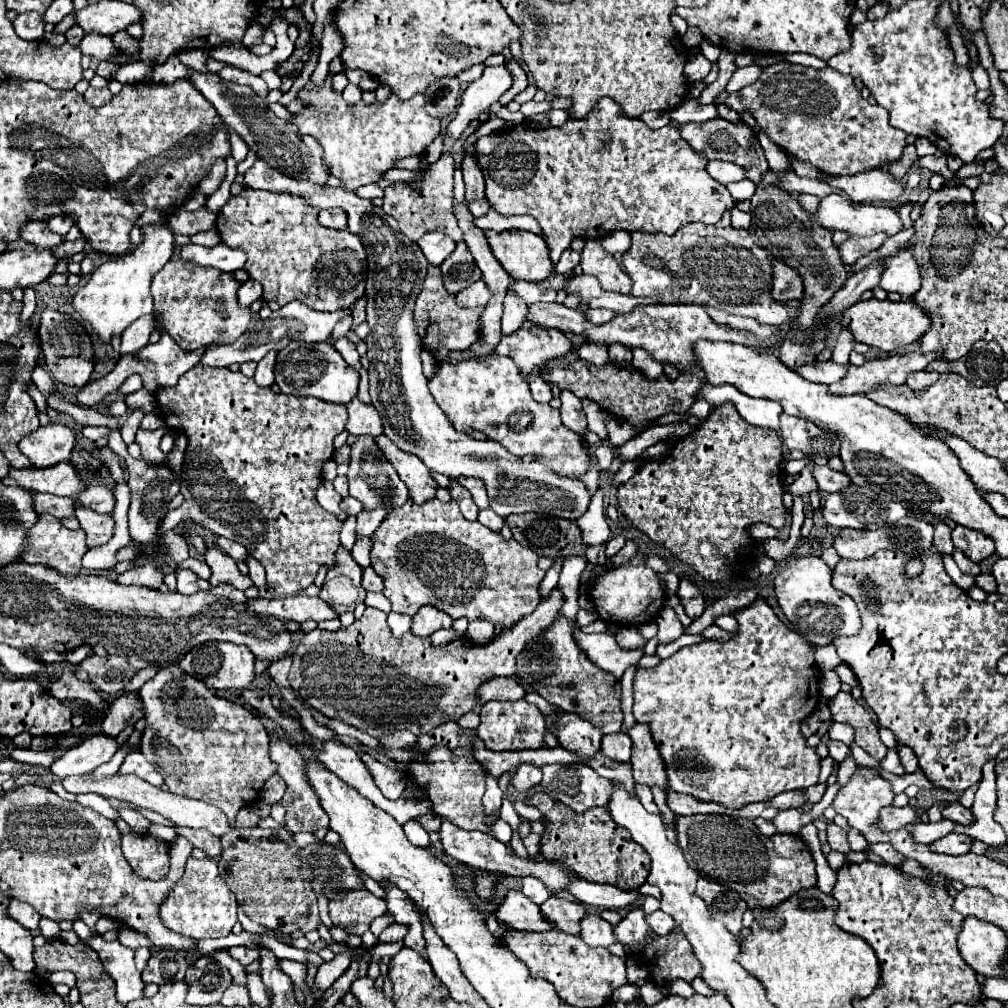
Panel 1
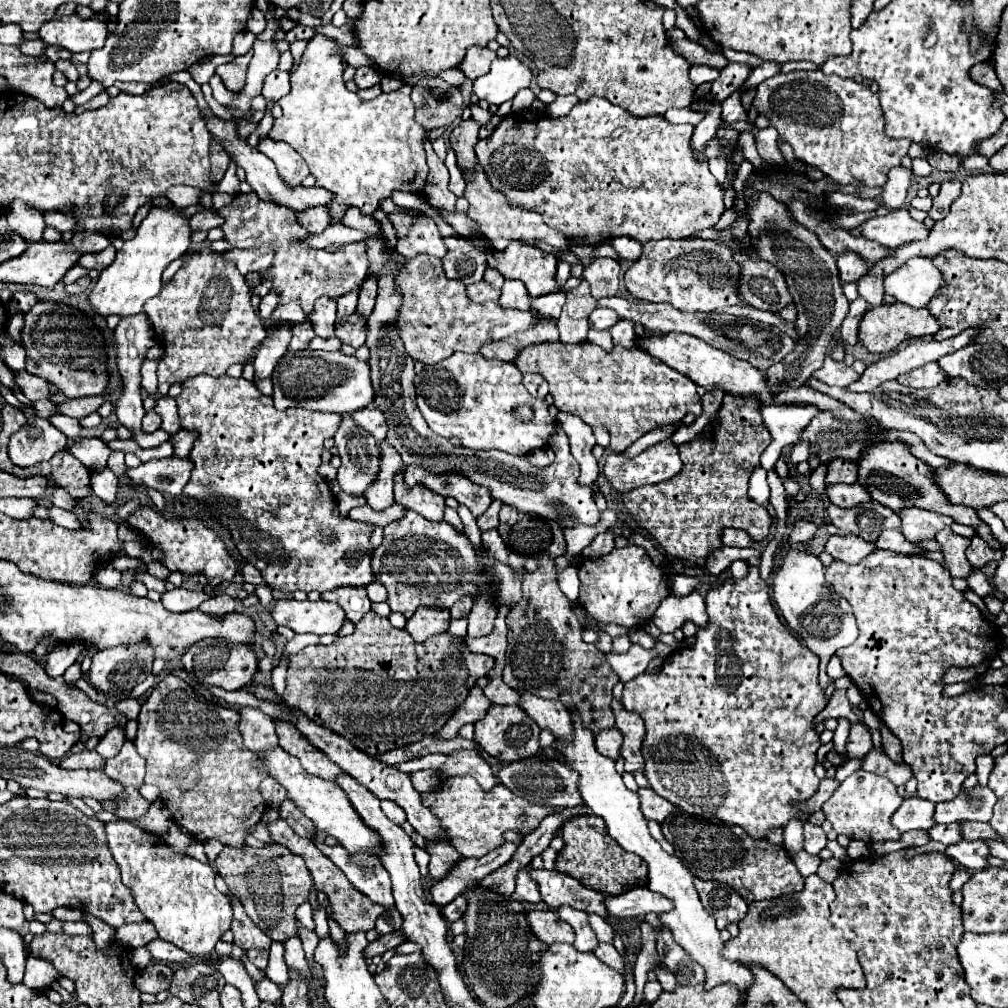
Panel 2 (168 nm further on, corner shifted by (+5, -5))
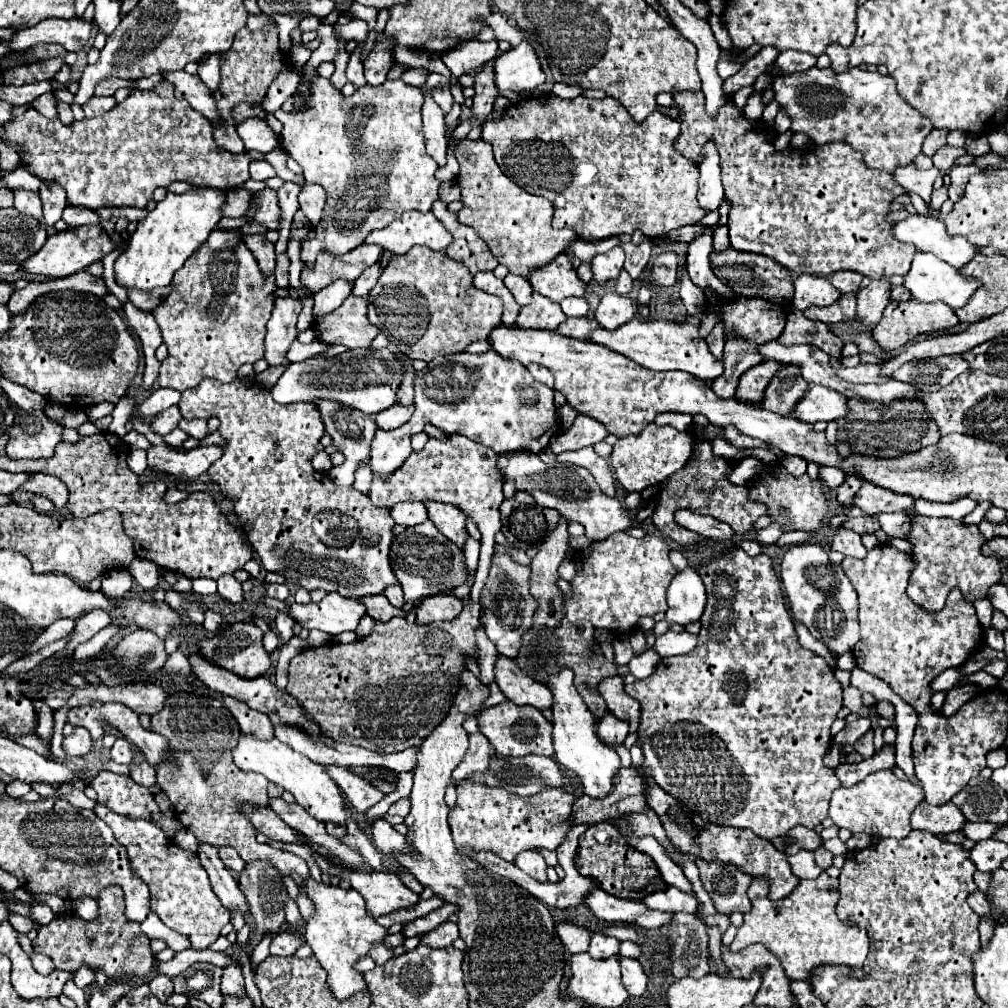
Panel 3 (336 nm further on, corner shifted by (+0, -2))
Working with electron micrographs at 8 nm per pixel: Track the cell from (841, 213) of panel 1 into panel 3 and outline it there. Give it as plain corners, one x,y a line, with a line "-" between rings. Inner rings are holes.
908,214
904,220
892,224
892,234
900,242
914,244
918,252
932,252
954,268
962,268
978,252
962,236
948,236
940,218
922,214

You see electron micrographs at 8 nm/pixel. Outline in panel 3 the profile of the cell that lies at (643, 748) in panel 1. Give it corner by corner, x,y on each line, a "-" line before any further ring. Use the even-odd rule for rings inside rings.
620,676
606,678
604,682
598,684
598,692
606,700
610,714
626,720
630,724
630,732
638,732
642,712
638,702
624,692
624,680

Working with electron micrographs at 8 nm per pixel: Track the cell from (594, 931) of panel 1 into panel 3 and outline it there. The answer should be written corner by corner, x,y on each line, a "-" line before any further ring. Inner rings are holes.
616,956
618,962
620,962
620,970
622,970
622,982
628,990
630,996
642,996
644,990
646,990
646,982
648,982
648,976
644,974
642,966
638,960
632,960
632,958
624,958
624,956

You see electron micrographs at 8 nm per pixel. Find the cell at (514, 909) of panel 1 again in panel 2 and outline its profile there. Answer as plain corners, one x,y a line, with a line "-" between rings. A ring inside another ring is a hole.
529,911
527,919
533,933
543,943
573,943
573,927
567,921
561,921
553,911

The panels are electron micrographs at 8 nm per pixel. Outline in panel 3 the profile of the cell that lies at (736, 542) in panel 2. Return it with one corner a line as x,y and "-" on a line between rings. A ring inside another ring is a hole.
680,510
676,514
676,518
678,518
680,526
696,530
698,534
702,534
706,538
714,538
720,542
732,542
732,538
734,538
734,530
726,522
716,520
712,516
700,516
700,514
690,514
690,512

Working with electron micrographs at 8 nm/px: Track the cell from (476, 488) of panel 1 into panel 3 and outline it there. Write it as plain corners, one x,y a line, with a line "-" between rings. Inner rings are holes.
452,434
448,436
446,442
430,438
426,446
420,452
412,452
408,460
390,478
382,480
374,476
368,496
374,506
384,506
384,508
394,506
396,502
422,502
422,500
438,500
462,508
464,514
468,514
482,532
482,548
480,548
476,580
470,590
470,600
478,602
492,566
494,536
502,528
500,510
498,510
504,500
502,484
504,478
498,474
496,468
496,452
482,444
470,442
460,434

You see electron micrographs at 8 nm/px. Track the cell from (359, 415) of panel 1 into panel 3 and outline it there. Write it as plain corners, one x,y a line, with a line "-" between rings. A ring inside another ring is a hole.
390,406
382,412
376,414
376,426
382,428
382,430
392,430
392,428
398,428
402,426
404,422
410,420
410,414
414,412
412,406

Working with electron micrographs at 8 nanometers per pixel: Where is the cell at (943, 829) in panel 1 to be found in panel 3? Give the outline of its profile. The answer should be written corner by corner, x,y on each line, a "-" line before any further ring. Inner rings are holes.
966,822
962,826
962,834
968,838
968,840
986,840
986,838
992,838
992,834
998,830
1000,826
998,824
990,824
990,822

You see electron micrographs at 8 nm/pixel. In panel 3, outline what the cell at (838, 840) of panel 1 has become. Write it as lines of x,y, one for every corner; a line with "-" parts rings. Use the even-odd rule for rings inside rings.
820,846
814,854
816,854
816,862
818,862
818,866
820,866
822,870
826,870
828,866
832,866
832,858
834,858
834,856
832,856
830,850
826,850
824,846

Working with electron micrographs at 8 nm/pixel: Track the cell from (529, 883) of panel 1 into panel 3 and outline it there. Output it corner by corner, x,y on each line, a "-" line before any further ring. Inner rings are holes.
522,852
518,854
518,860
514,860
514,864
526,872
532,878
538,878
538,882
548,882
546,878
546,862
538,852

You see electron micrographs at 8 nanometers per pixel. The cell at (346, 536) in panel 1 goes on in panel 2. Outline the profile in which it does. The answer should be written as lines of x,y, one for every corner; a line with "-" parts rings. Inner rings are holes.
341,490
337,495
337,505
339,507
341,517
347,517
350,509
363,506
364,504
366,504
366,498
363,494
355,496
347,494

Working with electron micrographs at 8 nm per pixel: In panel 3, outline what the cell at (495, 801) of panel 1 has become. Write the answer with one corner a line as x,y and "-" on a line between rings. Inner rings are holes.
480,732
470,734
468,752
466,752
464,760
452,772
452,780
460,782
460,780
468,778
470,774
484,774
486,768
490,766
490,758
492,758
490,742

